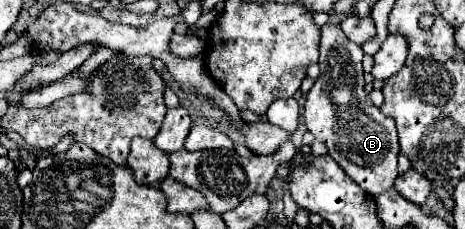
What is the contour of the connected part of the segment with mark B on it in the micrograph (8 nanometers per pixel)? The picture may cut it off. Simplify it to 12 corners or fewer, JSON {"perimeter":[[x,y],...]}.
{"perimeter":[[322,26],[304,124],[368,194],[398,132],[364,92],[362,48]]}

